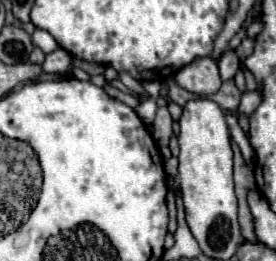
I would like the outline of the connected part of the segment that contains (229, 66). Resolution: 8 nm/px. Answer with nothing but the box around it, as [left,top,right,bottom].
[218,51,241,81]

